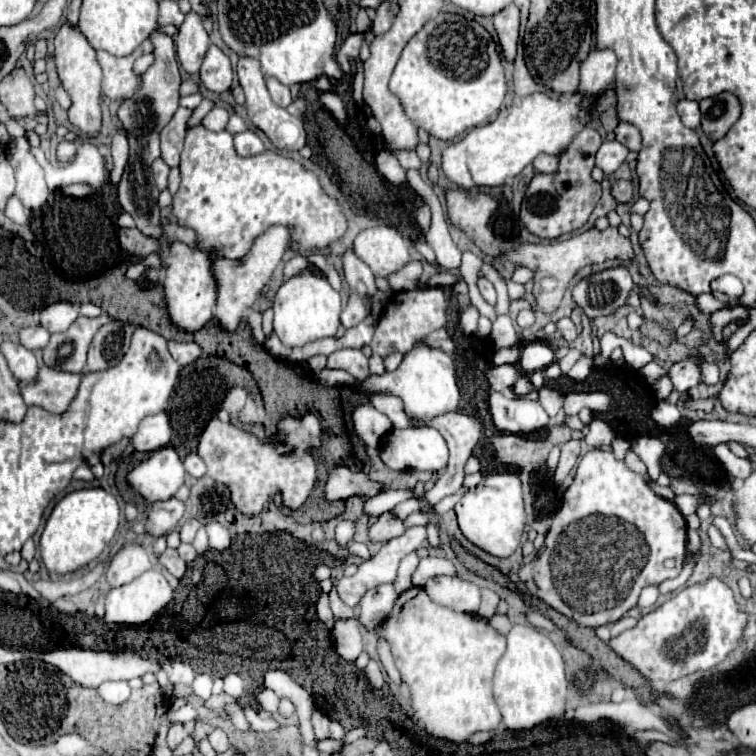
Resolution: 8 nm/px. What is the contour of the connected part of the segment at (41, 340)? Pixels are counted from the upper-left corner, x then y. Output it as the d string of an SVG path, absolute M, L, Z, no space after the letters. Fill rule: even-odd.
M29 326L29 328L23 328L19 332L19 340L25 348L29 350L35 350L35 348L45 348L47 342L49 342L51 334L49 330L45 330L43 326Z

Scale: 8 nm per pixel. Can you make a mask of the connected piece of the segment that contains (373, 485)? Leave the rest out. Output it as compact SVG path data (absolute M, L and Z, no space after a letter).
M339 464L329 472L325 482L325 500L347 500L349 496L373 498L383 490L383 484L371 480L363 470L351 472L347 466Z

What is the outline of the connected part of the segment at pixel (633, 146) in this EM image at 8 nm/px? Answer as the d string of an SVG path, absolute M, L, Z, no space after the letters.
M619 124L617 128L615 128L615 134L617 134L617 140L621 142L621 144L625 144L629 150L633 150L633 152L639 152L641 150L641 132L639 132L639 128L637 126L633 126L633 124Z

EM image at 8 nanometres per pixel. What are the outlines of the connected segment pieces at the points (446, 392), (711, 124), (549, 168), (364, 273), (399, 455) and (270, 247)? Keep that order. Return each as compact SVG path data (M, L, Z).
M419 344L403 354L403 362L395 372L387 372L385 376L371 376L363 390L367 392L389 392L403 400L405 412L409 416L417 416L423 420L431 420L439 414L453 412L459 406L459 388L455 378L455 362L441 348L431 348L427 344Z
M723 92L713 98L705 98L699 102L701 106L701 128L709 136L711 142L717 142L727 134L727 130L741 116L741 104L735 94Z
M539 154L539 156L533 160L533 166L535 166L535 172L549 174L549 172L555 172L555 170L557 170L557 162L559 162L559 156Z
M347 250L341 258L343 258L345 278L351 286L351 290L357 292L365 300L365 304L369 304L369 296L377 290L375 280L373 280L373 272L353 250Z
M391 430L381 460L391 470L441 470L447 466L447 444L437 430Z
M271 226L267 232L255 238L249 254L241 260L229 260L225 256L215 256L211 264L211 274L217 282L217 302L215 302L215 318L225 326L225 330L235 330L239 322L245 318L247 310L261 294L261 288L269 282L275 266L281 262L285 250L289 248L291 230L287 226Z

